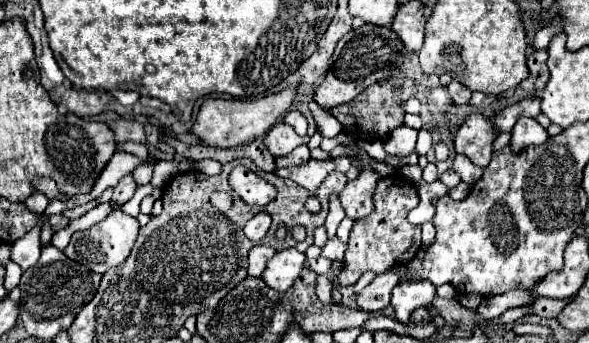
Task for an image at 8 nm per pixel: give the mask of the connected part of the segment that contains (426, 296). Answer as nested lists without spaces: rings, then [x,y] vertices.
[[[417,281],[417,283],[399,283],[393,289],[393,309],[397,313],[397,319],[401,323],[407,323],[411,313],[419,307],[427,307],[435,299],[435,285],[429,281]]]

